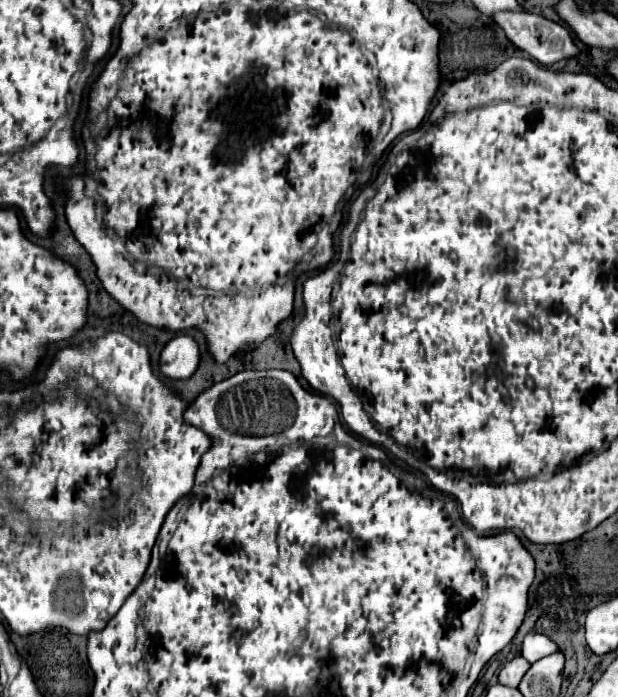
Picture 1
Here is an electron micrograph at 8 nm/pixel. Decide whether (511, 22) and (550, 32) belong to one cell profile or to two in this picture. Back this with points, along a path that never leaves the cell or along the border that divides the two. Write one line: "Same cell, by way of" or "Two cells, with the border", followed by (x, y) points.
Same cell, by way of (532, 20)

